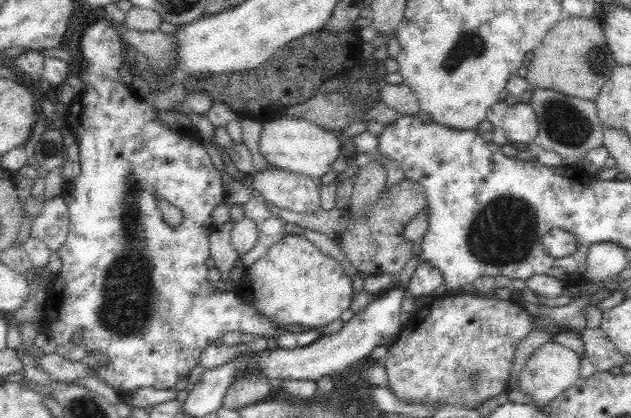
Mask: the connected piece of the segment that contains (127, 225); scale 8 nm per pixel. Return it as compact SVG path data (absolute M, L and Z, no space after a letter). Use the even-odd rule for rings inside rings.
M101 18L96 22L88 25L82 30L80 40L78 42L79 64L81 70L79 72L79 79L83 83L83 88L77 95L77 99L68 105L66 124L67 127L75 132L76 142L79 147L79 166L80 174L74 179L69 180L69 184L65 186L68 197L66 200L69 211L70 230L67 240L61 248L59 248L59 257L63 266L61 272L55 275L55 286L53 286L53 294L55 298L61 300L53 300L55 306L55 314L47 314L49 324L45 328L45 333L56 343L56 353L63 355L63 357L81 362L93 373L97 378L105 380L109 386L113 386L115 390L123 396L125 393L131 393L141 386L151 386L157 390L173 389L175 384L189 376L189 372L199 365L203 350L210 344L216 342L223 334L231 331L248 332L253 336L263 336L267 340L275 340L277 347L284 350L295 350L294 348L301 348L315 342L321 336L318 331L311 330L310 332L294 332L285 329L285 326L279 326L273 322L268 316L261 314L251 303L241 299L237 291L229 290L227 292L218 291L213 283L209 283L209 268L207 261L211 258L211 249L209 249L209 236L215 232L215 222L213 222L213 209L223 202L226 202L226 189L221 181L221 172L215 169L209 153L205 150L204 143L191 130L178 129L175 130L169 125L165 125L160 119L159 111L153 107L153 104L142 100L141 97L132 92L133 87L125 83L120 75L120 70L127 64L125 60L124 44L121 37L117 35L114 26L107 18ZM161 199L173 204L183 213L183 222L177 228L171 228L165 224L162 218L158 203ZM81 330L81 344L72 345L71 336L75 331ZM99 350L101 356L108 360L107 365L102 365L98 357L92 357L91 352Z

